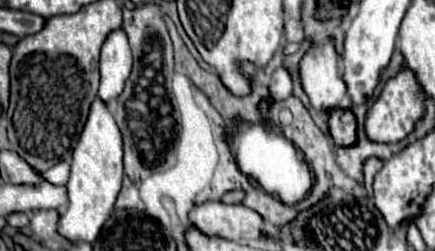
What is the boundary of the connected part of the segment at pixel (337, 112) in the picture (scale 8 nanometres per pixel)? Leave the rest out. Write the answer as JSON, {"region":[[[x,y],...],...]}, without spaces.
{"region":[[[332,109],[328,113],[328,131],[336,145],[352,145],[356,141],[356,117],[350,109]]]}

